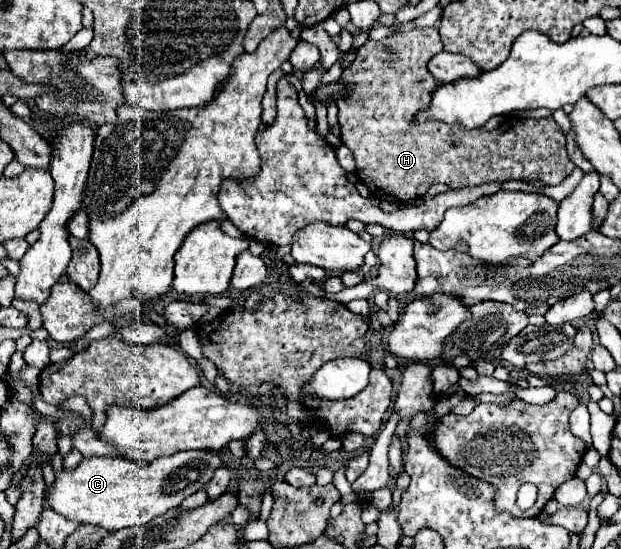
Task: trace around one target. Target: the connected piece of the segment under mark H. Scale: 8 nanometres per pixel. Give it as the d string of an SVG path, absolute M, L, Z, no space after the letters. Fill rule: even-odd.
M411 22L399 24L399 32L391 38L385 38L391 50L397 50L399 58L387 58L383 50L383 40L379 42L365 42L357 50L357 58L345 68L343 80L351 82L349 98L336 100L339 106L339 124L341 126L341 140L353 152L357 162L359 180L371 190L377 200L385 202L411 202L423 196L429 186L443 182L449 188L465 188L465 186L479 186L485 182L505 182L505 180L541 180L545 184L557 186L565 176L569 176L575 168L571 162L567 148L565 148L565 132L561 126L549 118L507 118L499 128L487 132L483 128L463 130L459 126L411 126L407 130L407 122L411 122L411 114L427 106L427 90L435 86L431 74L423 68L431 60L431 56L443 50L439 32L435 28L413 28ZM401 64L413 64L413 68L403 68Z

